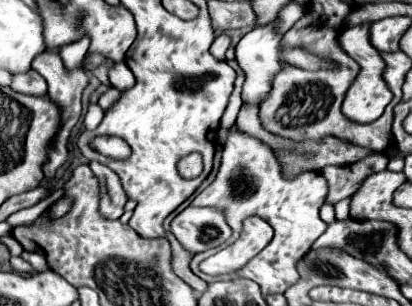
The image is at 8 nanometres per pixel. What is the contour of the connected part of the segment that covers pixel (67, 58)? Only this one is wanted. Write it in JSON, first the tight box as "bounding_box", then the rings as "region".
{"bounding_box":[58,35,90,69],"region":[[[82,35],[82,39],[76,39],[74,43],[68,43],[66,47],[60,47],[58,53],[64,59],[64,65],[68,69],[74,69],[80,65],[80,61],[86,55],[86,47],[90,47],[90,39],[86,39],[86,35]]]}

